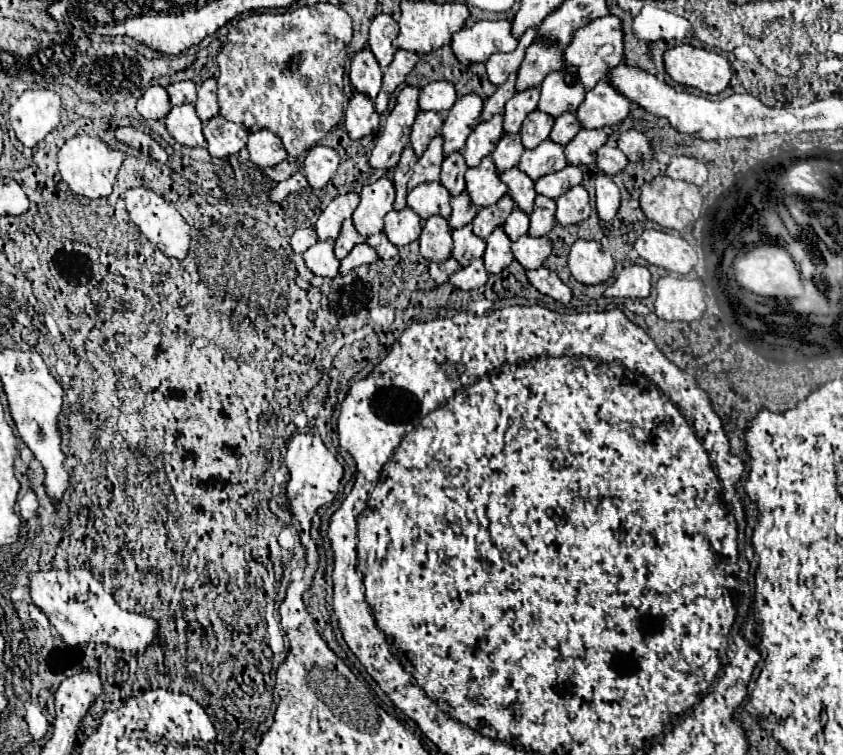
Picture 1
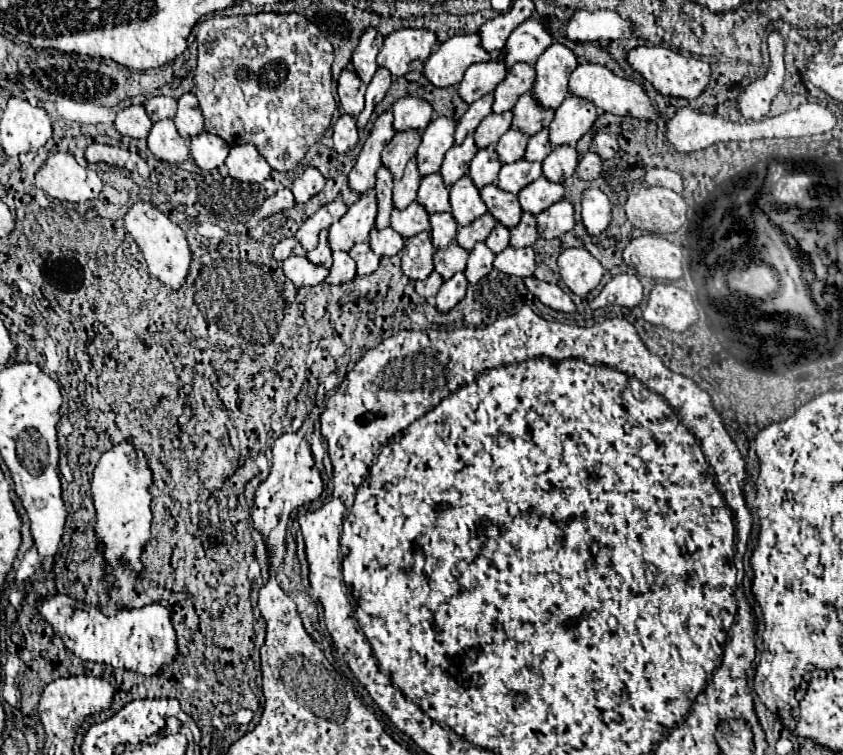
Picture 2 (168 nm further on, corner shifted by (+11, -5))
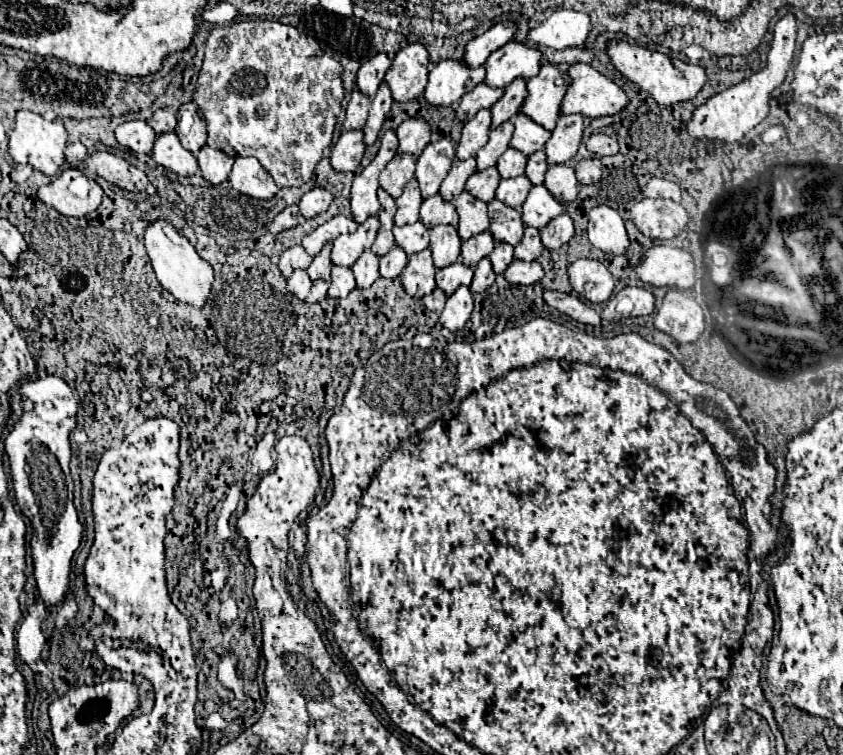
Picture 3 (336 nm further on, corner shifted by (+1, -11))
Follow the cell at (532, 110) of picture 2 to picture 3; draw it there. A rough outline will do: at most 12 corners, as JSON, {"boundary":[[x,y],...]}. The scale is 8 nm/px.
{"boundary":[[511,117],[511,147],[523,155],[543,149],[551,133],[527,119]]}

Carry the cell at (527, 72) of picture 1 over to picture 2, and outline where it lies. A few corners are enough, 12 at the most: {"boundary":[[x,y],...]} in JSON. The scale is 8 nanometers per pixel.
{"boundary":[[513,65],[495,89],[493,111],[513,109],[533,89],[533,65]]}

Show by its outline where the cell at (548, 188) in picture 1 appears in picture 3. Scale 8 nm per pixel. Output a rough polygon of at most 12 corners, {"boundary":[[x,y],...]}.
{"boundary":[[537,185],[525,199],[525,227],[543,229],[565,207]]}

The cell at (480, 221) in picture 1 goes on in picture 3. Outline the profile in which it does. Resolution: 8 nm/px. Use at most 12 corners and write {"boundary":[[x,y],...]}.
{"boundary":[[489,231],[461,245],[463,265],[475,267],[495,247]]}

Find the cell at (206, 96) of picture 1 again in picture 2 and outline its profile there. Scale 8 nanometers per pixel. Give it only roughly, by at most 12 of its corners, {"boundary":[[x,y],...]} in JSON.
{"boundary":[[193,93],[179,99],[173,121],[185,139],[203,131],[203,113]]}

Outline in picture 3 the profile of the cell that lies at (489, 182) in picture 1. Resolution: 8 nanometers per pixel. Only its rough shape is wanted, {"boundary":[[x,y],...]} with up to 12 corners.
{"boundary":[[467,191],[453,201],[459,237],[489,229],[487,203]]}

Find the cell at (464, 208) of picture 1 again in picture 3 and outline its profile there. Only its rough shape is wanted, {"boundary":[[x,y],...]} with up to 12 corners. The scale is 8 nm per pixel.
{"boundary":[[451,225],[431,227],[433,263],[459,261],[461,239]]}

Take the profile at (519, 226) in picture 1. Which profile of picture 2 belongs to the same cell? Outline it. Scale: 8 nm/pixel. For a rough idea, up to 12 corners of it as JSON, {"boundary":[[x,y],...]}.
{"boundary":[[495,225],[485,239],[493,253],[509,245],[509,227]]}

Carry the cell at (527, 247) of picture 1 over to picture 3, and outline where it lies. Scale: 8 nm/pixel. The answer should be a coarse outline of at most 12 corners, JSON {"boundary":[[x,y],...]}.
{"boundary":[[513,261],[503,273],[509,283],[533,285],[543,277],[537,261]]}

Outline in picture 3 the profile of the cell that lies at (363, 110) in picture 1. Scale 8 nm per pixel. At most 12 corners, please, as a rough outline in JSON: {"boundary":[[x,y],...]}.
{"boundary":[[345,131],[329,163],[341,173],[355,171],[365,151],[363,131]]}

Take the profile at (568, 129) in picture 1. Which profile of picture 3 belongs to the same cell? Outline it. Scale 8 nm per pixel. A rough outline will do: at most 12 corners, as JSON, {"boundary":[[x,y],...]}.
{"boundary":[[545,151],[529,157],[525,177],[541,185],[547,171]]}

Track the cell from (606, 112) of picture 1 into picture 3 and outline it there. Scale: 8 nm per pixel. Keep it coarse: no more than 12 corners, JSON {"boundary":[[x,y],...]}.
{"boundary":[[561,115],[545,143],[549,165],[577,153],[583,115]]}

